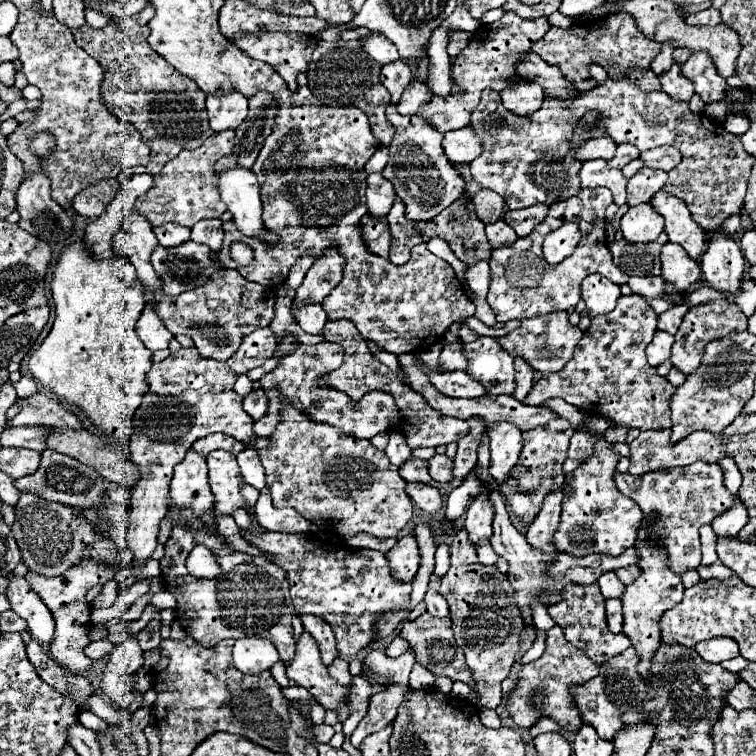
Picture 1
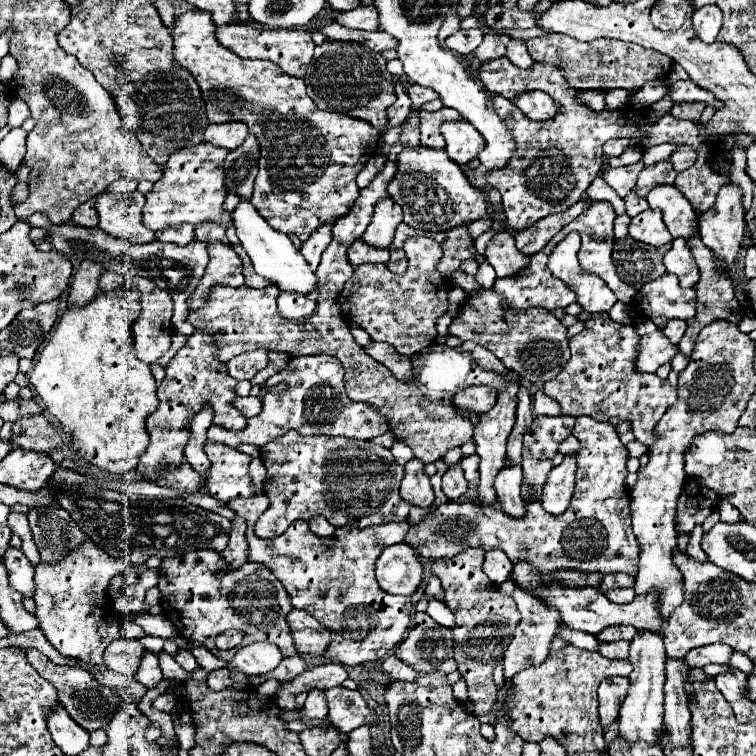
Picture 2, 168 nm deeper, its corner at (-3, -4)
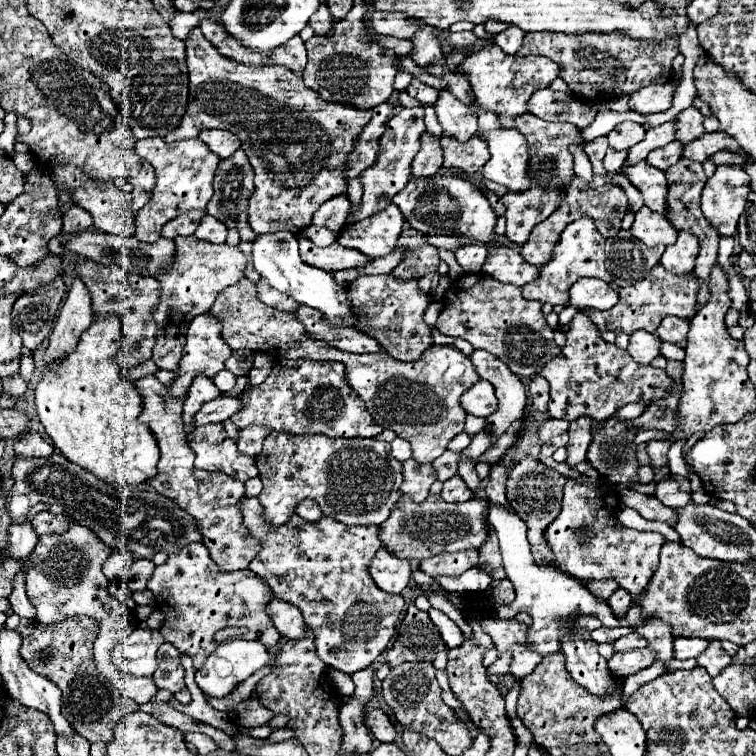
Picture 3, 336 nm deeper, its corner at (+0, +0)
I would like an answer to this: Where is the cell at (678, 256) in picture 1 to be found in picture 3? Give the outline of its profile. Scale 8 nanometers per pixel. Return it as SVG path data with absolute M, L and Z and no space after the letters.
M678 232L678 240L664 250L660 264L668 272L672 272L676 276L684 276L684 274L692 272L698 250L700 250L700 244L696 242L696 236L692 236L688 232Z

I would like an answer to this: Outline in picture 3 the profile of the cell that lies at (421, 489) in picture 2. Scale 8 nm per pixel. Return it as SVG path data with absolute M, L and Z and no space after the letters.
M414 458L404 462L404 482L400 492L410 496L414 502L422 502L430 494L430 486L436 480L432 464L420 464Z

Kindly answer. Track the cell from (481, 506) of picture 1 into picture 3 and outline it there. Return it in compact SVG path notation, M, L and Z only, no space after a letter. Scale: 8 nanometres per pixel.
M474 350L470 356L476 372L492 382L498 398L498 408L486 418L484 430L492 436L492 442L498 440L510 426L512 422L520 420L524 414L526 406L526 388L520 382L516 374L512 374L502 360L492 356L490 352L484 350Z

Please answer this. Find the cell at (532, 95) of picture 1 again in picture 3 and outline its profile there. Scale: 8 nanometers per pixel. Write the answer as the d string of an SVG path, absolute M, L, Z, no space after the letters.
M550 88L534 92L534 96L528 100L528 112L548 122L570 122L578 128L590 126L596 116L596 108L592 104Z

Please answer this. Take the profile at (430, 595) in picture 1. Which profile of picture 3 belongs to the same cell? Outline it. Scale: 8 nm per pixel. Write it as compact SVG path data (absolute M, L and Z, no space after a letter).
M430 608L430 618L432 618L432 622L438 626L438 630L440 630L440 634L442 634L442 638L446 640L444 644L448 646L448 648L454 648L454 646L460 646L462 642L464 642L464 636L462 636L462 630L444 614L444 612L440 612L440 610L436 610L436 608Z

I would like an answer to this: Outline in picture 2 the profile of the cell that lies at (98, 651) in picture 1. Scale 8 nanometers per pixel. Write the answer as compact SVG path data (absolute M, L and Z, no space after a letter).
M113 640L107 648L105 648L105 664L119 672L119 674L131 674L135 676L139 670L139 662L145 654L145 646L139 640Z

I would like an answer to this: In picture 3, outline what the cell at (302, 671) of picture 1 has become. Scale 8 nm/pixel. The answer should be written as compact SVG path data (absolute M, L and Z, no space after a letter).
M368 708L364 714L364 724L376 736L380 742L394 742L396 740L396 730L390 724L388 716L380 708Z

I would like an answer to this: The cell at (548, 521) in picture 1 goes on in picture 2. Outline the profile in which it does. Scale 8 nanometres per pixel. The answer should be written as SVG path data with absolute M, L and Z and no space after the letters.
M569 454L565 456L563 464L555 466L549 472L547 484L543 486L541 504L549 514L559 516L567 510L573 492L573 482L575 482L575 454Z

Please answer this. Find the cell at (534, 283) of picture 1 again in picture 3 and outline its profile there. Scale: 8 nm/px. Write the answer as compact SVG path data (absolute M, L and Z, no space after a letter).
M588 216L568 224L562 234L560 234L560 240L556 242L554 246L554 252L552 252L552 258L540 266L540 274L534 282L522 286L522 294L526 300L538 300L538 302L550 302L550 304L568 304L568 290L572 286L572 282L576 282L576 278L584 278L584 276L590 276L590 278L600 278L604 280L606 284L612 286L612 290L620 290L616 286L616 282L612 282L612 276L606 272L606 266L604 266L604 242L606 238L598 232L598 228L594 226L594 220L590 220Z

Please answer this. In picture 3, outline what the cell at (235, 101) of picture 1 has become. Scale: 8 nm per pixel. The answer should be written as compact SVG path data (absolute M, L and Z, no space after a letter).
M204 130L200 132L200 140L220 158L232 156L232 152L240 146L240 140L236 134L228 130Z

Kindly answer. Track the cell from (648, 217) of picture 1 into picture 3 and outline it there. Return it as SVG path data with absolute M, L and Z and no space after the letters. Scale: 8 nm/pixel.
M642 206L636 212L636 220L634 220L630 232L634 238L638 238L640 242L644 242L648 246L674 244L676 234L678 234L678 230L664 216L660 216L658 212L652 212L646 206Z

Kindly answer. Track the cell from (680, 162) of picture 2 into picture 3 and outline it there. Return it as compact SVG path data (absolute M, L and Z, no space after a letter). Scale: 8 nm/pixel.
M706 132L698 140L692 140L692 142L684 144L682 158L704 162L706 158L710 158L712 154L716 154L718 150L724 150L724 148L732 150L732 152L740 152L740 154L746 156L746 152L728 134L724 134L724 132L712 132L712 134L708 134Z

